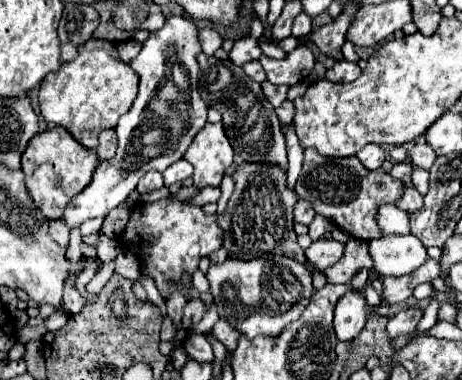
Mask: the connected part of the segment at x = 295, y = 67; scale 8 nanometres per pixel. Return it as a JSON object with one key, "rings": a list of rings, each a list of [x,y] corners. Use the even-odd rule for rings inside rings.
{"rings":[[[299,46],[293,52],[289,52],[283,60],[261,56],[259,62],[263,64],[269,82],[293,86],[311,74],[315,66],[315,56],[307,46]]]}

